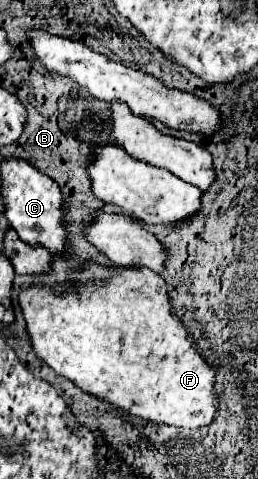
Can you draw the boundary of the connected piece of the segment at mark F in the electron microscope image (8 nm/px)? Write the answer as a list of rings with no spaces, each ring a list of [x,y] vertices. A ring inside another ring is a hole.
[[[84,262],[74,272],[74,282],[62,292],[42,286],[26,288],[20,298],[20,308],[26,320],[36,356],[56,374],[72,380],[80,390],[114,404],[128,414],[144,420],[200,428],[208,426],[216,414],[214,370],[204,362],[196,344],[188,338],[186,328],[172,314],[166,282],[150,268],[110,268],[96,262]]]

